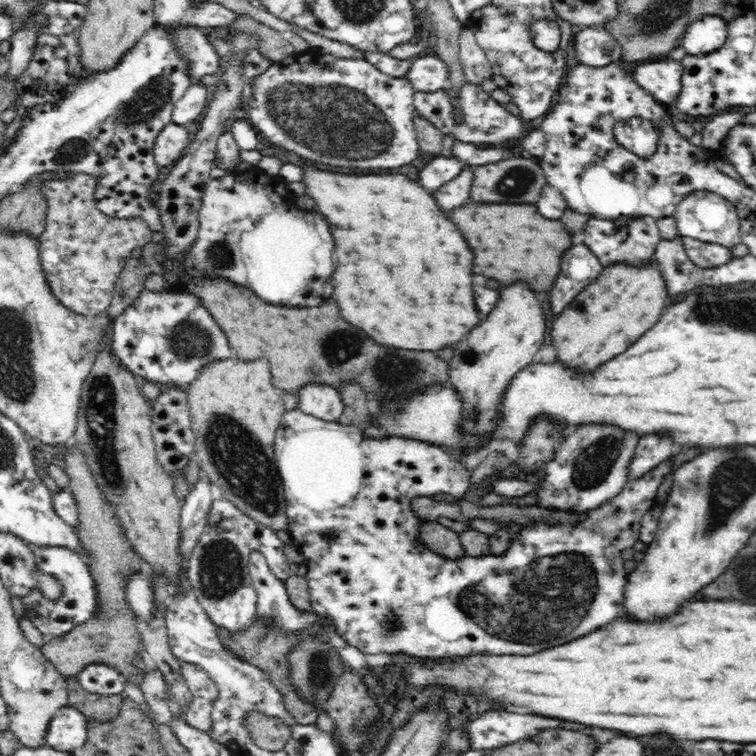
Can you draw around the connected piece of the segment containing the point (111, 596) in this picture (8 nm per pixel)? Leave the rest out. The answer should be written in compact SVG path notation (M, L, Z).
M81 449L70 450L66 456L66 468L68 470L68 489L76 496L78 505L79 524L76 528L78 538L82 540L83 549L87 552L89 570L94 578L100 608L96 610L96 616L87 621L87 624L79 625L66 634L46 638L40 646L42 654L56 667L62 677L74 678L80 671L94 660L102 660L104 665L116 666L120 674L126 678L134 678L136 672L128 662L132 660L132 654L143 650L140 646L136 624L132 620L130 606L126 605L126 580L129 575L137 570L146 569L142 559L134 553L130 542L126 541L116 512L105 500L104 493L97 487L96 480L90 474L89 465L85 463L84 452Z

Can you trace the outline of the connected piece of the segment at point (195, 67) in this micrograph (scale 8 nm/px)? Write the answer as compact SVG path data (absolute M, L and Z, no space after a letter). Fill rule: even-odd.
M197 27L176 30L174 39L176 39L182 55L191 64L189 76L194 78L213 76L221 70L222 58L218 56L211 45L212 37L206 37L200 33Z

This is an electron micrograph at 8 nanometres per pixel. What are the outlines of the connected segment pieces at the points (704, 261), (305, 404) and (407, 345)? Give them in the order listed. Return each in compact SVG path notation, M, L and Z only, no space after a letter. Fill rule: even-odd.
M689 236L681 237L686 256L698 267L709 269L733 258L731 249L720 244L704 242Z
M306 386L300 392L297 408L324 421L340 423L344 419L340 394L328 386Z
M320 170L306 172L308 194L328 216L332 234L338 238L338 268L334 298L344 320L366 332L382 346L402 350L436 352L450 348L474 330L480 312L474 302L474 254L462 232L440 212L432 196L402 174L384 176L344 176Z

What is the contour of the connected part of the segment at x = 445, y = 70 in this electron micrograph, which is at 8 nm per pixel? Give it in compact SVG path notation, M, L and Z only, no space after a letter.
M425 54L412 59L407 81L416 92L436 92L448 88L450 70L436 54Z

